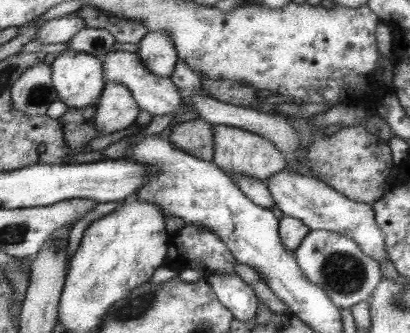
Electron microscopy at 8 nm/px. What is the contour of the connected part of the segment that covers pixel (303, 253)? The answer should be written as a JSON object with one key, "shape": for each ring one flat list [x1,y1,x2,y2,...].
{"shape":[[309,230,294,253,305,277,319,285,340,309,349,309,358,301,367,302,373,287,382,277,375,259,363,255,353,239,347,239,343,234,333,231]]}

